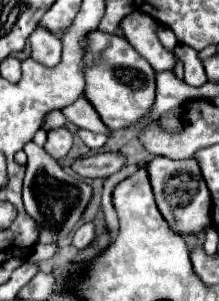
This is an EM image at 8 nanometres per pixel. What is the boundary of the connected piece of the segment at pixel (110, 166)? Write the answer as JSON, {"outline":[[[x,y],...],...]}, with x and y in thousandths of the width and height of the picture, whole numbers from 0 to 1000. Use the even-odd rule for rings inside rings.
{"outline":[[[447,508],[420,522],[374,522],[329,548],[329,561],[365,588],[466,588],[466,595],[521,581],[548,555],[566,555],[566,522],[539,508]]]}

